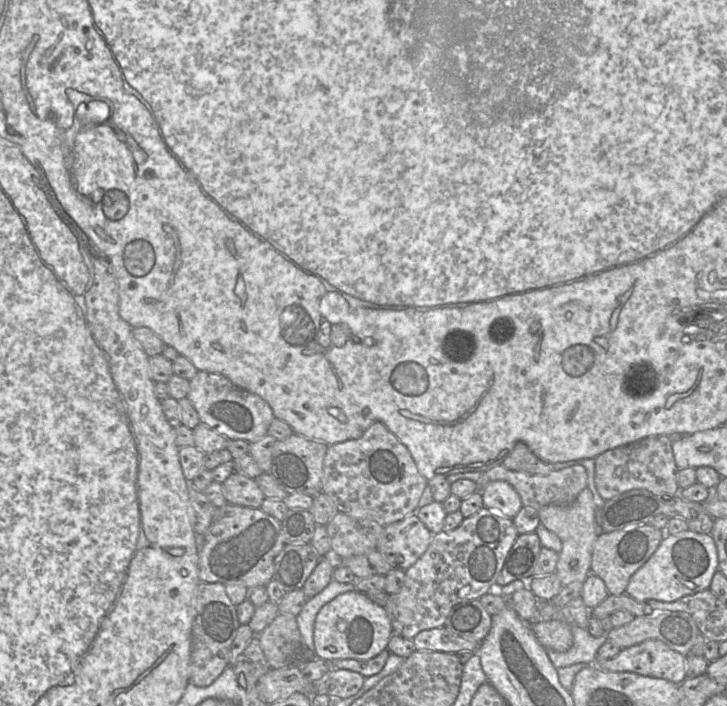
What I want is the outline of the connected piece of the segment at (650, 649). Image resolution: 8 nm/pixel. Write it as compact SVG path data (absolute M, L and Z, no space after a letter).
M654 639L624 648L612 659L600 661L596 658L596 665L608 672L633 672L643 676L664 679L677 685L680 685L687 678L687 657Z

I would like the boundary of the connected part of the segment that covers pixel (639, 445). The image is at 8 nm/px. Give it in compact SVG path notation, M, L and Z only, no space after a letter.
M651 435L598 455L594 480L599 495L605 501L633 489L646 489L659 497L665 495L667 499L680 495L672 443L671 435Z

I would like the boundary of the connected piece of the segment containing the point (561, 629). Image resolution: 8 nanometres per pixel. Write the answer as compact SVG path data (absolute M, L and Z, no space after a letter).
M552 619L528 624L545 649L566 652L573 644L571 626L565 621Z

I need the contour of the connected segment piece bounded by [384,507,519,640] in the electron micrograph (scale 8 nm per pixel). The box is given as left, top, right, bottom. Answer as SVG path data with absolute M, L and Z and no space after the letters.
M485 507L464 518L454 530L442 530L434 534L425 553L405 570L405 581L400 591L388 596L384 609L391 622L393 634L413 640L423 630L444 626L455 605L495 592L497 578L518 535L512 519Z

